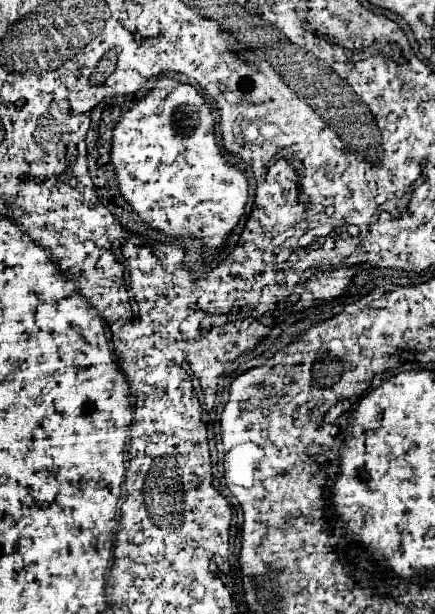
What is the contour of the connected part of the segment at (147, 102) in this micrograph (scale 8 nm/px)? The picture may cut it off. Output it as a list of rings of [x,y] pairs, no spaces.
[[[159,77],[147,95],[117,119],[111,137],[111,165],[115,167],[119,193],[131,205],[133,213],[137,213],[147,227],[163,231],[169,237],[203,239],[203,259],[213,259],[227,245],[249,199],[247,175],[227,163],[217,145],[213,127],[213,107],[193,85]]]

